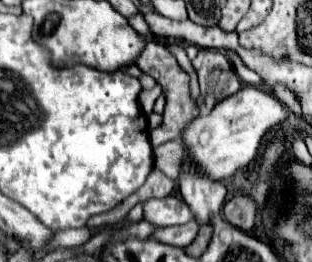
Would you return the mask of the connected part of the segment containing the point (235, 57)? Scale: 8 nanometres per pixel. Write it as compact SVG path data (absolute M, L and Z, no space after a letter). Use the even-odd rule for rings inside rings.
M227 48L225 51L228 58L233 62L233 66L235 66L235 70L241 81L249 85L255 85L257 88L261 88L263 85L262 78L245 66L241 58L239 58L239 55L234 50Z

